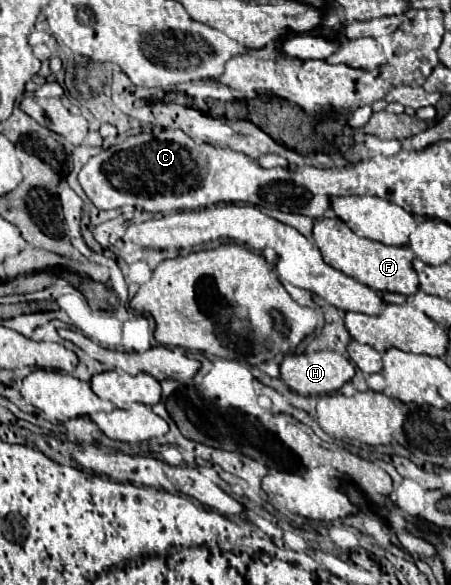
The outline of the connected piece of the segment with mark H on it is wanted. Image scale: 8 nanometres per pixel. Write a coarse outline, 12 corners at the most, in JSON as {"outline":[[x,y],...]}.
{"outline":[[338,351],[286,355],[282,381],[304,395],[340,391],[356,373]]}

